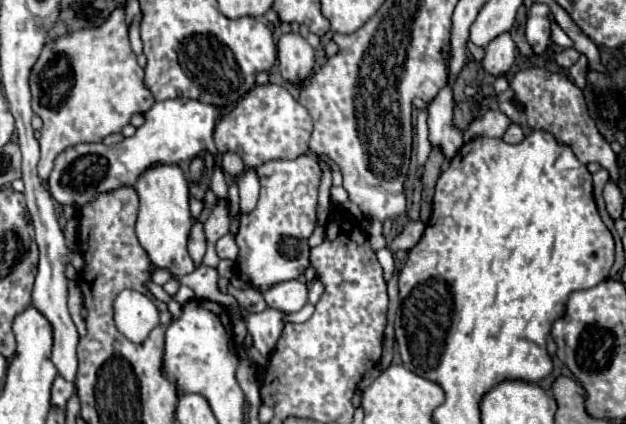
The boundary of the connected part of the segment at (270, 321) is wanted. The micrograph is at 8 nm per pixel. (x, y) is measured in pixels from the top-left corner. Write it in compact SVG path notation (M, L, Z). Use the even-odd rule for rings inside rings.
M266 308L260 314L246 316L248 334L252 336L252 342L260 350L260 354L266 358L272 354L272 350L280 338L280 332L284 328L282 318L284 318L284 314L278 310L272 310L272 308Z

